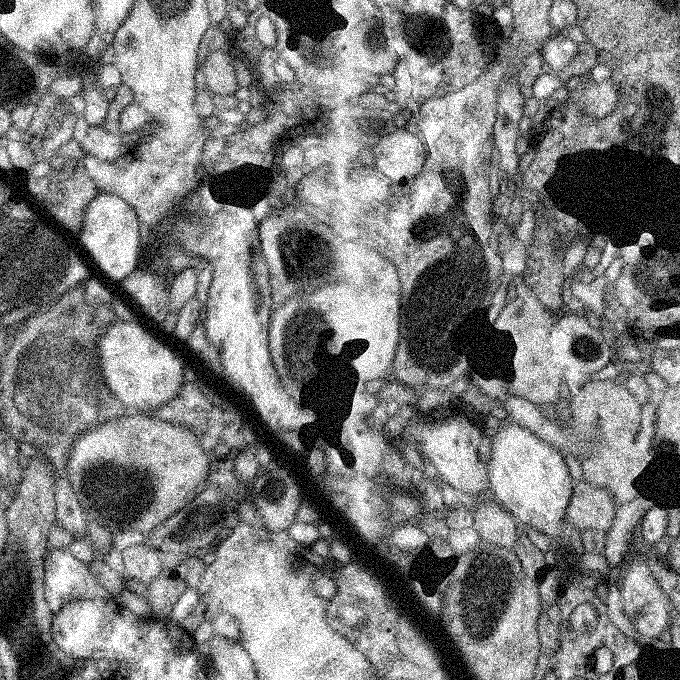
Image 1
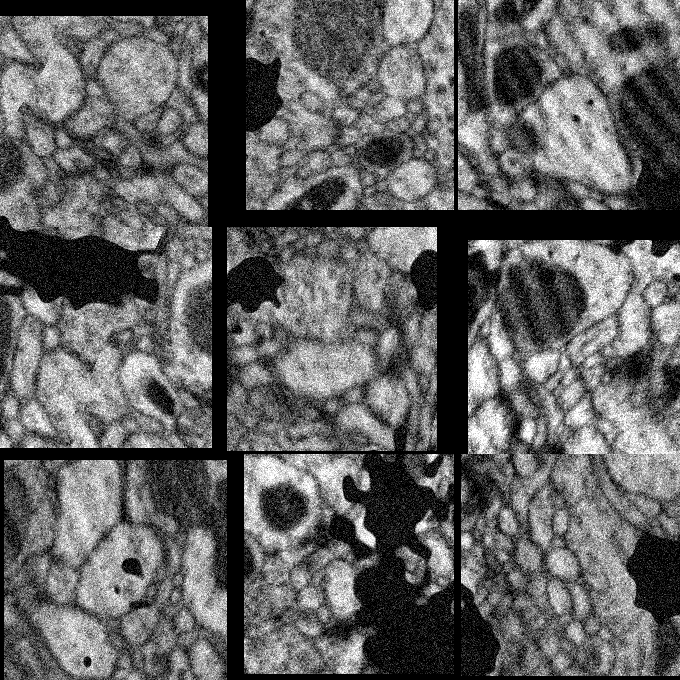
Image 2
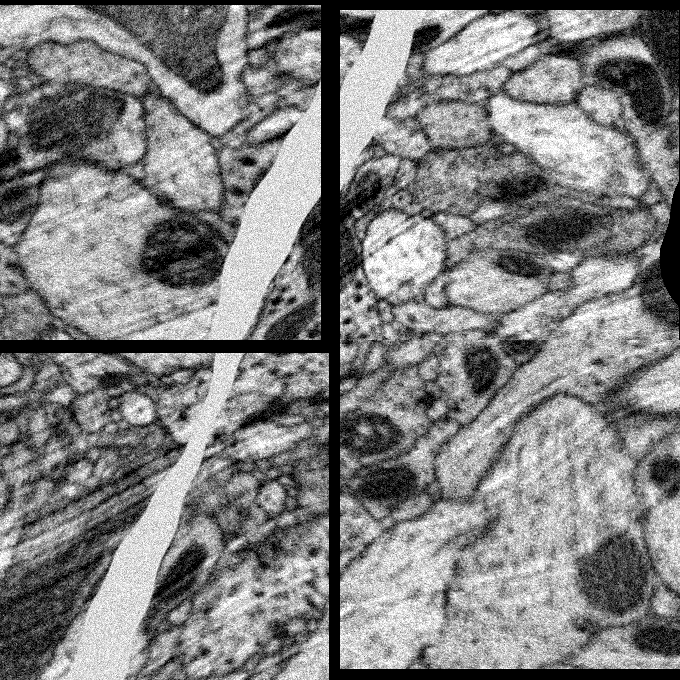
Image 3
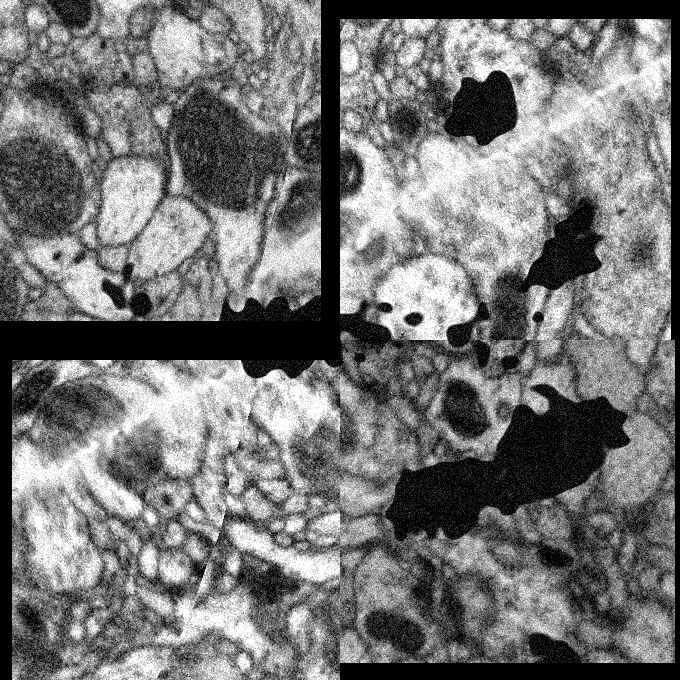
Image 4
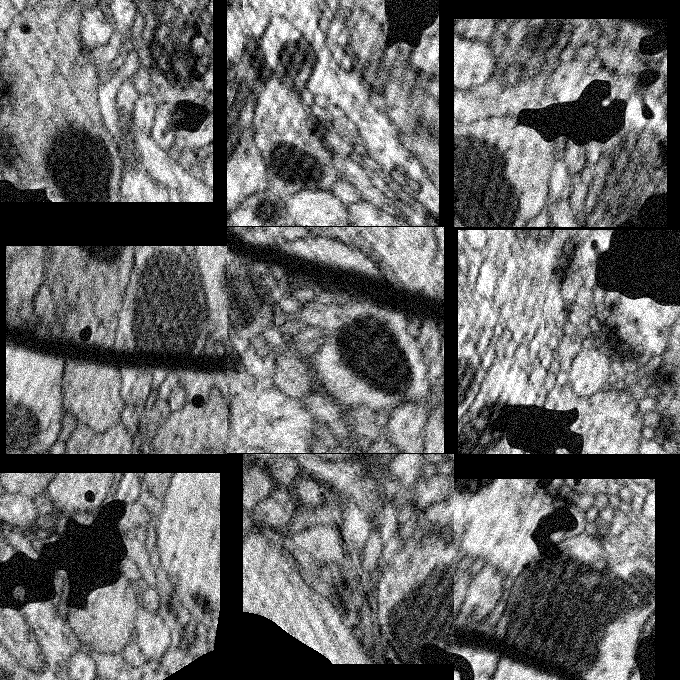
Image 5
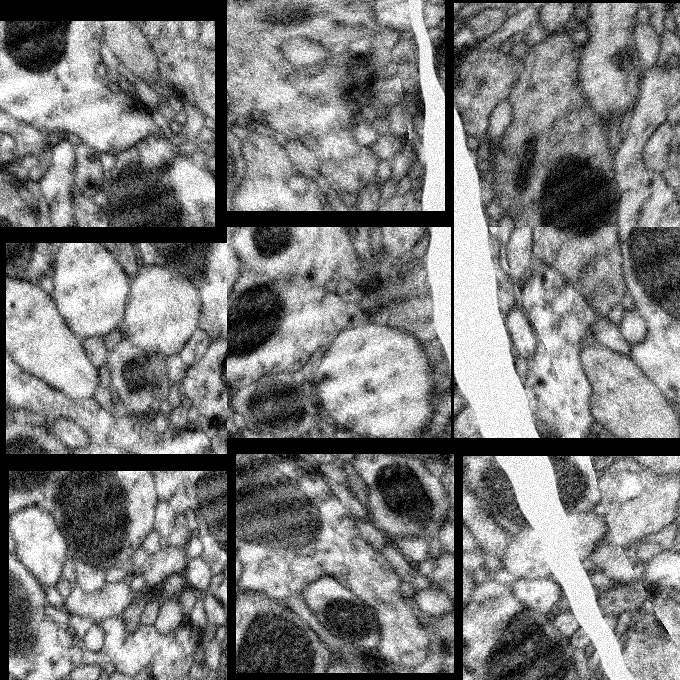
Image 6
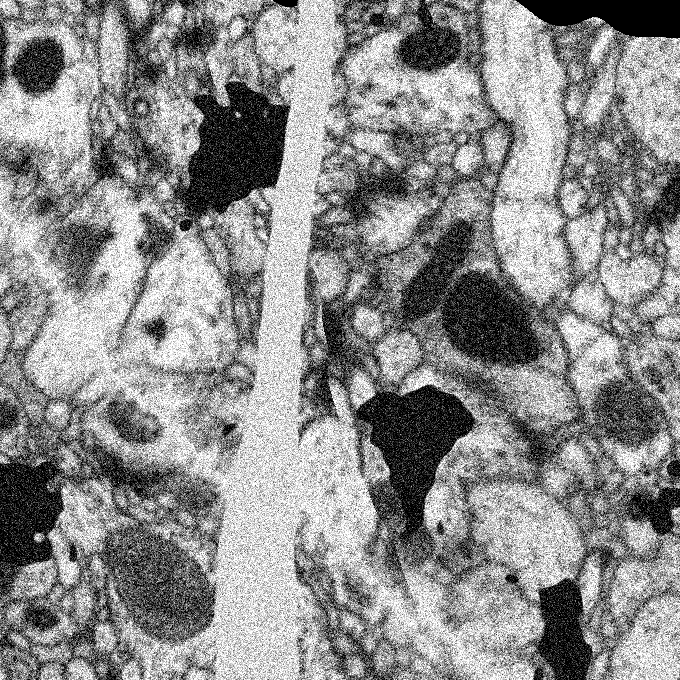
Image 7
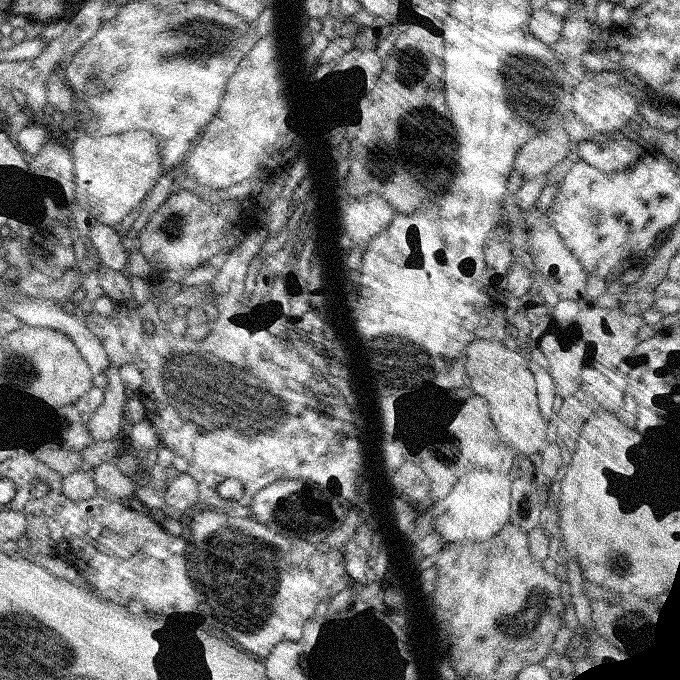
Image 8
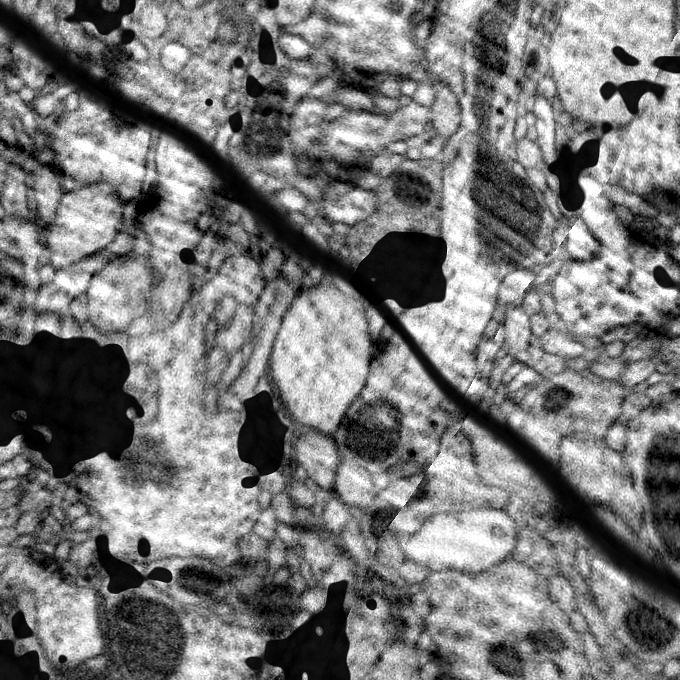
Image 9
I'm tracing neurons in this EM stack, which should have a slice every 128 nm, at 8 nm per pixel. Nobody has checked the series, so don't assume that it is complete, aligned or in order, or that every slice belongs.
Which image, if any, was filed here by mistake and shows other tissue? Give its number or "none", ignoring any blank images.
3

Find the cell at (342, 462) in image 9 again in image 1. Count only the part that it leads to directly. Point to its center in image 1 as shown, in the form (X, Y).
(589, 508)

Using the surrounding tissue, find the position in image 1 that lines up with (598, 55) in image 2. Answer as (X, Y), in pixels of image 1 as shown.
(403, 238)

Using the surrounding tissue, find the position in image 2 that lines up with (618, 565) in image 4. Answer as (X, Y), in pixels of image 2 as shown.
(128, 172)

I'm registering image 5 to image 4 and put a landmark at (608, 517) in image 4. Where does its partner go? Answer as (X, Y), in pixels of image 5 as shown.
(75, 511)

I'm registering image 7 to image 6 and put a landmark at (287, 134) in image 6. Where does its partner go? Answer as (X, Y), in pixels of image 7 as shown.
(216, 224)

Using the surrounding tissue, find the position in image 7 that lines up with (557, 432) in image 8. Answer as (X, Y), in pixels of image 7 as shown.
(606, 602)

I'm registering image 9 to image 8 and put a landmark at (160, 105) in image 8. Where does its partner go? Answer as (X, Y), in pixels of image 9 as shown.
(113, 172)

